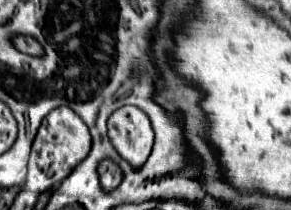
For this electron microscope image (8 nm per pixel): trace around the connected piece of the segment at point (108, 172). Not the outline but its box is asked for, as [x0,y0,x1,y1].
[97,159,123,191]

